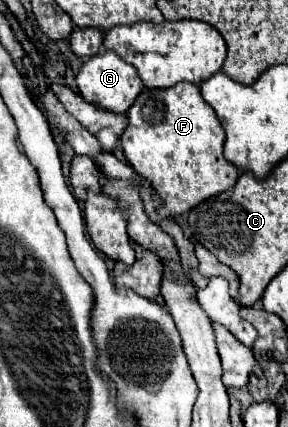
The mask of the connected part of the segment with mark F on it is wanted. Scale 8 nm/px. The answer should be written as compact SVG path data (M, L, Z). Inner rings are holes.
M179 82L163 90L143 88L127 118L129 124L121 134L121 148L133 170L149 180L153 190L165 200L165 216L185 214L237 182L239 170L223 156L225 132L199 94L199 86Z

